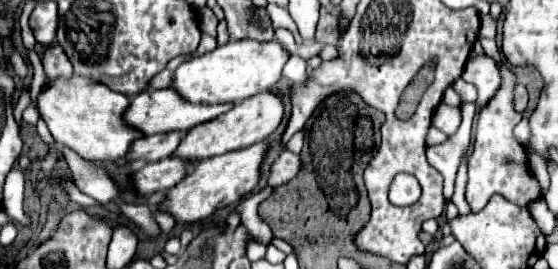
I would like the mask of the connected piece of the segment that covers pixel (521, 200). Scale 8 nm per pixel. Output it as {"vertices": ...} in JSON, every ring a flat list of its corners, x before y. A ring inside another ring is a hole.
{"vertices":[[479,37,479,41,484,52,496,61,500,75,502,75,502,87,480,113,478,127,476,127,476,139,474,139,474,151,468,159,468,183,466,183,466,157,462,159,462,165,458,169,452,203,458,207,460,215,470,213,468,205,472,207,474,213,482,211,492,195,502,195,520,207,526,207,528,203,540,197,540,185,524,161,524,147,514,137,514,127,522,119,522,115,514,111,514,103,512,103,516,75,502,64,495,39],[464,187,466,187,466,199,464,199]]}

